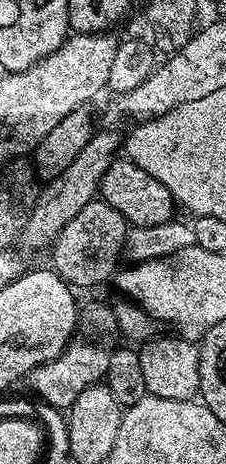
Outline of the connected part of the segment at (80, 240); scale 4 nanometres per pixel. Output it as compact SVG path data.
M100 197L93 198L63 229L57 234L55 242L51 245L53 250L52 268L74 288L97 287L114 278L123 257L125 234L129 232L130 224L119 213L119 209L111 209L105 200Z

